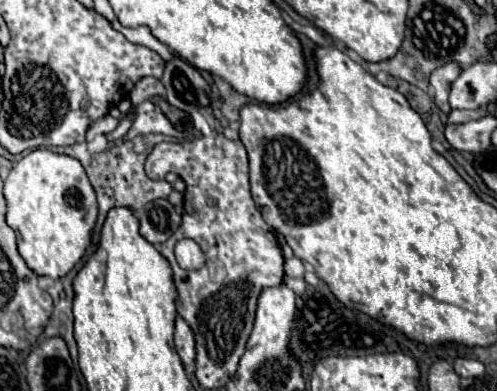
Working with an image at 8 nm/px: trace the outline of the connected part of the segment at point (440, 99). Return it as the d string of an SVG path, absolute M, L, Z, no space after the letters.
M446 63L444 67L438 67L436 71L432 71L430 75L430 85L434 87L434 101L440 107L442 113L450 113L450 105L448 105L448 93L450 93L450 81L456 79L456 75L460 75L462 67L458 63Z

